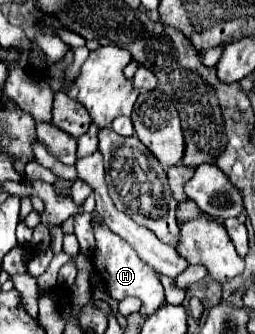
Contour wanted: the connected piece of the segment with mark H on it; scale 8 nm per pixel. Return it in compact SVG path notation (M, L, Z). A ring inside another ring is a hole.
M93 213L93 221L97 223L93 227L95 233L95 247L93 247L93 267L97 271L97 275L103 279L105 289L109 293L109 297L113 301L121 301L125 297L137 297L141 299L141 317L151 317L159 307L165 305L165 295L163 295L163 285L159 281L159 273L151 267L145 265L145 261L141 261L137 257L137 253L133 251L133 247L121 239L119 235L115 235L103 221L101 217L97 217L97 213Z

